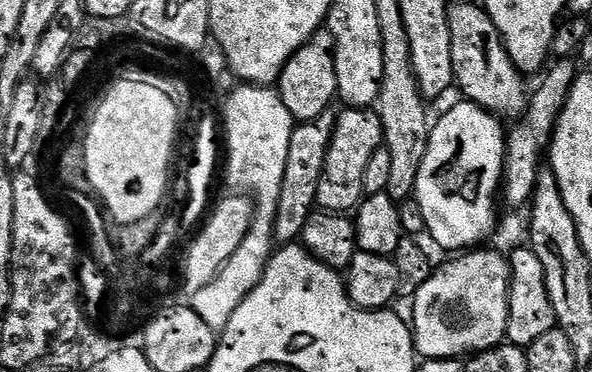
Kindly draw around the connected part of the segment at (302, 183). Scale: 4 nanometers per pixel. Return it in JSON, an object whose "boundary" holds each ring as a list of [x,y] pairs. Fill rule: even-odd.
{"boundary":[[[331,110],[320,114],[320,118],[295,123],[292,142],[288,142],[288,162],[284,166],[284,186],[280,186],[280,202],[278,203],[276,222],[274,223],[274,238],[279,245],[285,246],[295,243],[301,237],[311,211],[318,203],[316,190],[320,186],[320,174],[324,170],[324,158],[328,158],[328,146],[332,142],[332,134],[337,121],[338,112]]]}

